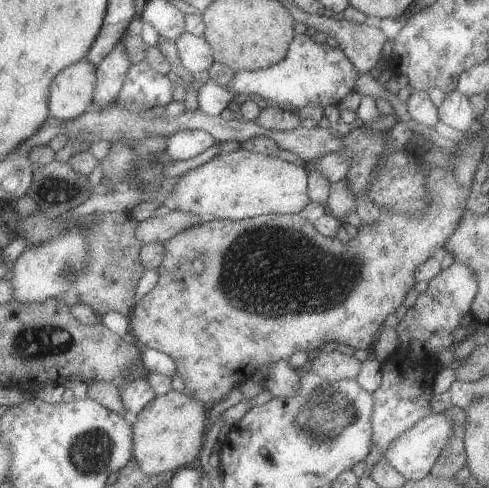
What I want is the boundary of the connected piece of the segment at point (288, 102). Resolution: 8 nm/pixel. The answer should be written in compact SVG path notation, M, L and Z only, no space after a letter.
M306 34L295 35L290 55L285 61L271 68L242 70L227 87L235 94L265 98L295 112L307 105L322 105L323 108L327 108L337 105L339 99L343 99L347 93L355 89L360 73L357 73L353 65L341 48L330 47L327 43L318 45Z

